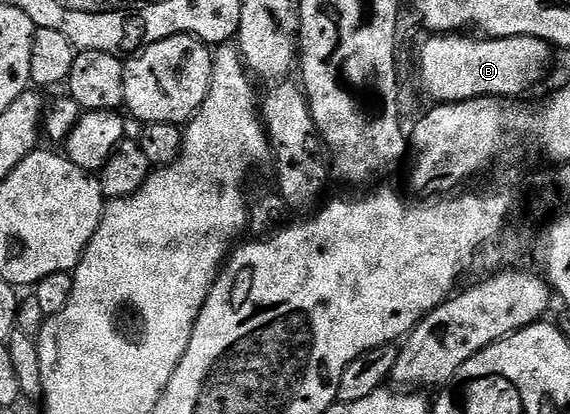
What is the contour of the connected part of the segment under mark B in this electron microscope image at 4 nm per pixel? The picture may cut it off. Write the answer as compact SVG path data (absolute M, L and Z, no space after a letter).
M431 35L419 49L419 89L431 103L468 101L474 97L519 99L547 73L553 46L536 37L493 37L473 41L469 35Z

